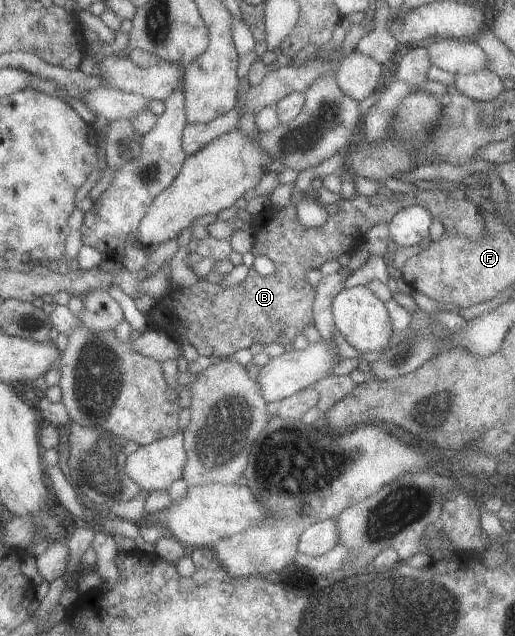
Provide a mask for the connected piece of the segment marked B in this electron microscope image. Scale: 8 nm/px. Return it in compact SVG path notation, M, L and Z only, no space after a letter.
M291 185L291 199L288 205L274 213L270 211L270 219L266 225L260 225L260 229L254 233L253 239L266 239L266 243L284 243L284 251L278 255L276 269L269 275L258 276L251 268L245 279L233 287L226 287L221 282L208 283L205 278L195 278L188 285L177 286L156 300L156 309L145 315L148 327L161 330L172 340L187 342L198 356L206 356L210 359L231 357L236 351L248 348L260 343L263 347L270 343L283 344L284 346L301 335L304 327L313 325L311 306L315 289L306 282L305 274L318 268L327 261L335 260L341 253L348 253L351 249L361 246L364 233L377 224L388 224L390 219L401 209L417 204L423 206L431 218L436 218L442 223L444 231L448 234L465 236L467 239L477 241L483 233L483 220L479 214L478 204L468 197L454 200L446 197L446 192L437 190L410 191L397 197L396 200L386 200L383 196L358 196L342 200L334 204L323 205L327 219L323 225L315 226L311 222L303 224L295 217L294 205L301 200L302 194L298 188Z

